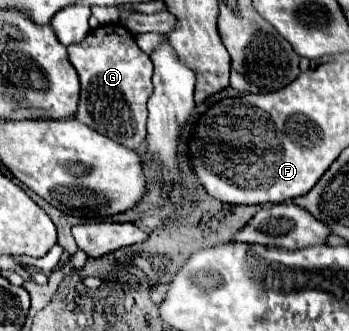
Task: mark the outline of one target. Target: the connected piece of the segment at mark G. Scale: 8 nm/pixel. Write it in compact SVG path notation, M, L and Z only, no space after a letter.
M122 24L98 26L90 30L82 42L70 44L68 56L82 86L76 118L126 148L140 148L146 140L146 102L152 94L152 60L138 48L134 36Z

